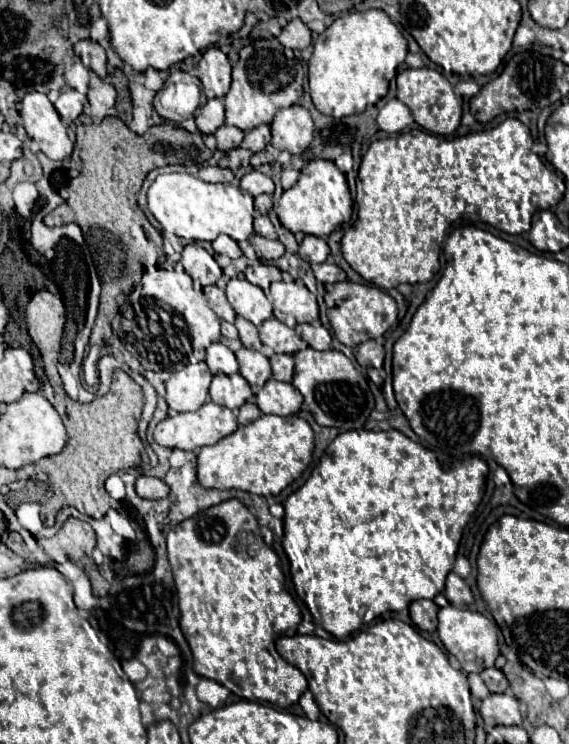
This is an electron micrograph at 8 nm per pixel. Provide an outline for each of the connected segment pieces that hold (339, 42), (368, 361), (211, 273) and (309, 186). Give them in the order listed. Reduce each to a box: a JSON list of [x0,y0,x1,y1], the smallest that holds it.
[[308,10,408,118],[355,340,385,368],[182,244,222,286],[276,160,354,238]]

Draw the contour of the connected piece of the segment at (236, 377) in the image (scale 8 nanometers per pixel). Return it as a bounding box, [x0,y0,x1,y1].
[210,374,252,410]

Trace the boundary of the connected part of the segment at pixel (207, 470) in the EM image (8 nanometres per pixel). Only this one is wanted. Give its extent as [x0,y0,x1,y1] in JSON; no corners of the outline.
[198,414,314,496]

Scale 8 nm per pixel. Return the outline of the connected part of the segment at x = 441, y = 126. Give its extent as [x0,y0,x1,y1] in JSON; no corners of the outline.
[396,68,462,136]

